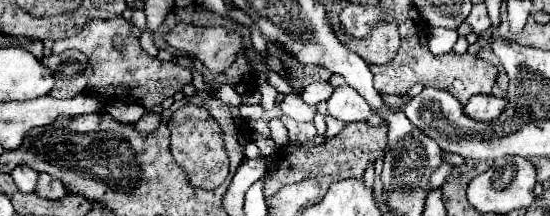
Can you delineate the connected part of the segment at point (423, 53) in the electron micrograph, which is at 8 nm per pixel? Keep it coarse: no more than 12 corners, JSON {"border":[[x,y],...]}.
{"border":[[414,30],[402,60],[374,66],[380,94],[420,82],[460,104],[492,94],[498,70],[470,54],[434,56]]}

